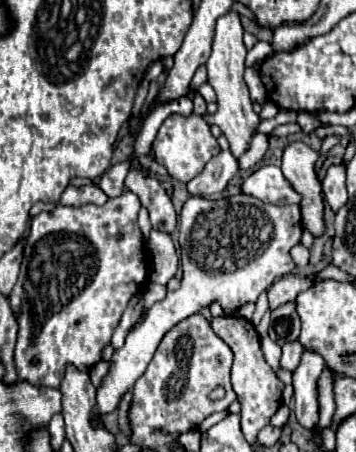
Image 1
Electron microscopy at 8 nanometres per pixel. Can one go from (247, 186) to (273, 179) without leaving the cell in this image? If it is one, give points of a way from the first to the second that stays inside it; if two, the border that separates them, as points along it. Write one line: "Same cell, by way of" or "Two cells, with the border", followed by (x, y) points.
Same cell, by way of (260, 183)

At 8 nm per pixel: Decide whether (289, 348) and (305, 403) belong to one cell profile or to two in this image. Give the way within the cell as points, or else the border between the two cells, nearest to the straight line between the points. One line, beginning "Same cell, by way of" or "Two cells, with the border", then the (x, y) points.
Two cells, with the border (292, 373), (298, 368), (298, 365), (301, 361), (302, 353), (304, 352), (305, 348)

